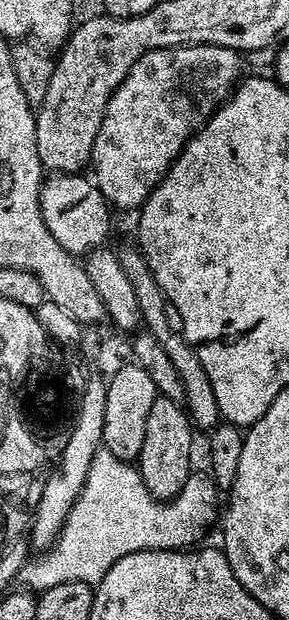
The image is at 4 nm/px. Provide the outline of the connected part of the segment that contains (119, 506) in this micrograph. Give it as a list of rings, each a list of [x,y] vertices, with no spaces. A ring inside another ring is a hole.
[[[105,450],[98,451],[94,454],[94,462],[90,462],[90,474],[86,474],[86,482],[82,486],[82,490],[78,494],[78,498],[74,502],[74,506],[70,510],[70,514],[66,518],[66,522],[62,526],[59,536],[56,538],[54,547],[51,550],[43,553],[44,560],[36,560],[36,558],[29,559],[27,564],[22,566],[22,570],[18,570],[16,580],[19,581],[27,591],[33,594],[39,594],[50,590],[50,586],[58,586],[62,582],[86,582],[93,586],[99,584],[102,578],[106,578],[106,574],[110,570],[110,566],[114,566],[114,562],[118,562],[118,558],[126,558],[126,554],[134,554],[142,550],[162,550],[163,548],[170,548],[173,550],[188,550],[193,546],[199,545],[200,540],[204,536],[204,531],[211,526],[212,523],[217,523],[218,508],[216,512],[216,495],[218,489],[216,483],[212,480],[211,475],[203,474],[204,476],[196,476],[197,474],[189,475],[186,486],[182,486],[182,490],[172,500],[155,500],[150,494],[150,490],[146,490],[146,486],[142,482],[139,471],[129,461],[120,460],[114,454]]]

